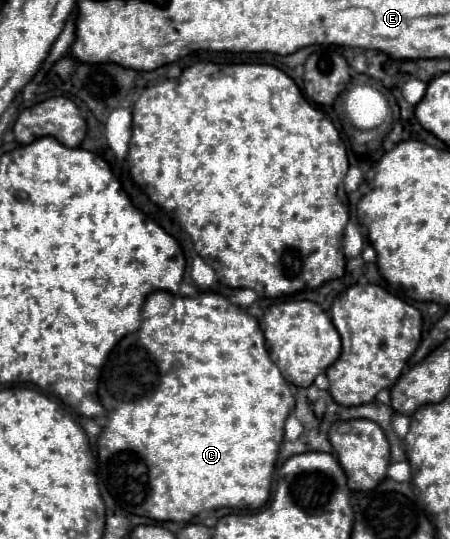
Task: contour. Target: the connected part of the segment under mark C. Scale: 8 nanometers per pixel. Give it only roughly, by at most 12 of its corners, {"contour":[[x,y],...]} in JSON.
{"contour":[[151,292],[99,474],[153,520],[259,510],[295,408],[259,322]]}

